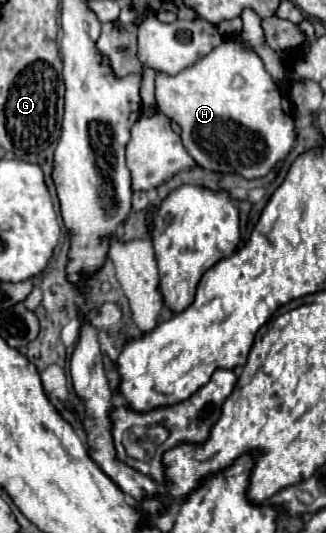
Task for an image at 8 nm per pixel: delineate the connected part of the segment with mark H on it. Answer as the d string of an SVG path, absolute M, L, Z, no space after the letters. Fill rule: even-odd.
M226 39L226 41L222 41L222 43L220 43L218 47L214 47L204 59L196 61L192 67L180 71L178 75L166 75L166 73L160 73L160 71L158 71L154 85L156 85L156 105L158 105L158 111L164 113L164 115L168 115L172 121L176 121L176 123L180 125L180 129L182 129L182 143L184 143L186 151L192 155L192 159L194 159L202 169L216 171L216 173L238 173L238 175L242 175L242 177L246 177L246 179L258 179L258 177L264 177L270 169L274 169L274 167L290 153L290 149L292 149L294 143L296 143L294 119L290 119L290 115L292 115L292 103L290 103L290 99L288 99L288 97L278 89L278 85L272 81L272 77L268 75L268 71L266 71L266 67L264 67L264 61L260 59L260 55L258 55L252 47L248 47L246 43L242 43L242 41L236 41L236 39Z

